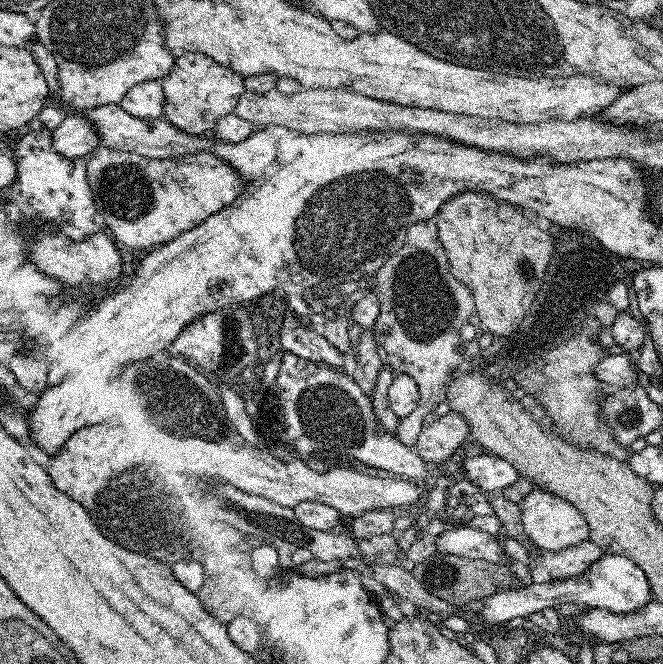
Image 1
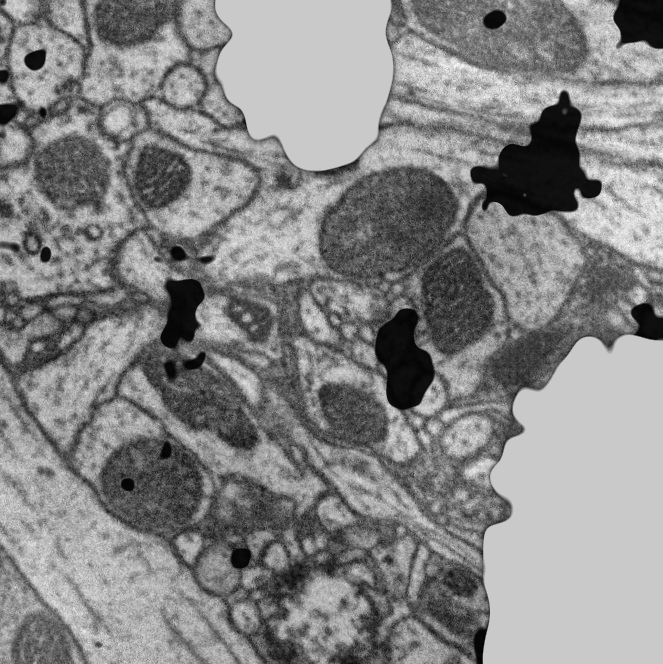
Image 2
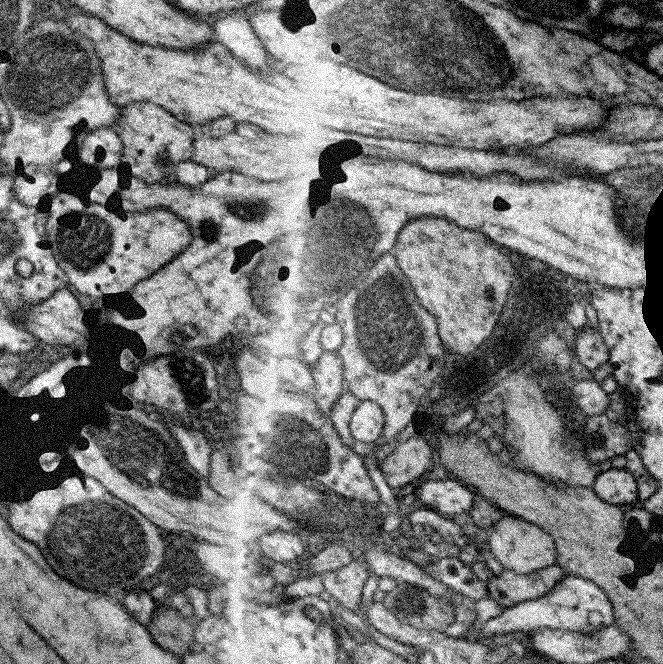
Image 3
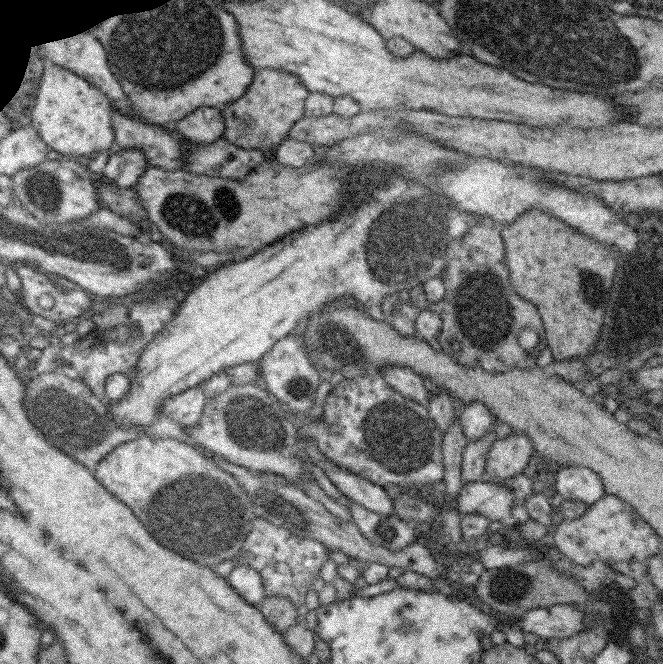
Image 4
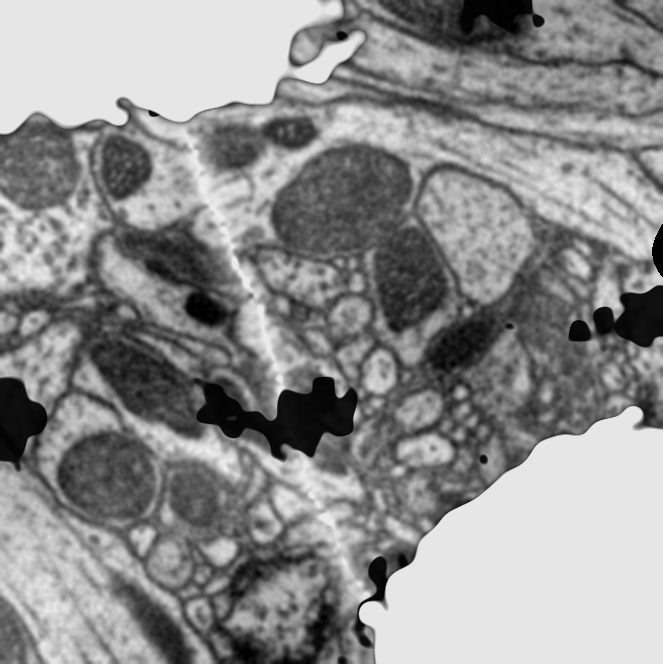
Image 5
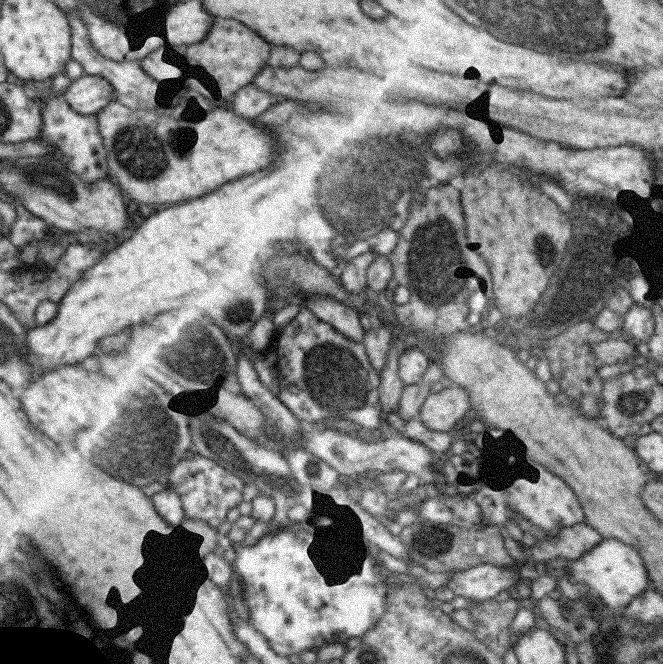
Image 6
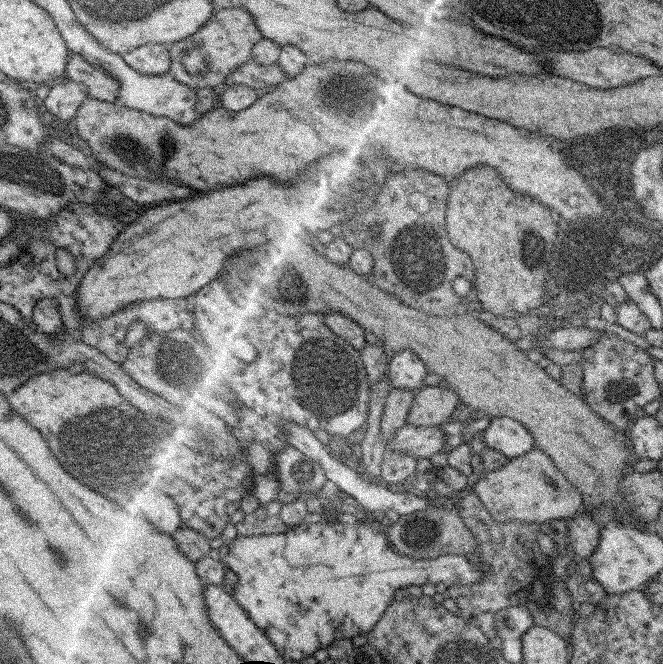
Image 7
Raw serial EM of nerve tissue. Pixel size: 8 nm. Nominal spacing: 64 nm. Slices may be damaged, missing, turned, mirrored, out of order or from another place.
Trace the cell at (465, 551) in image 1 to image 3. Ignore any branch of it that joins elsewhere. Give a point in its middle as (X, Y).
(453, 571)

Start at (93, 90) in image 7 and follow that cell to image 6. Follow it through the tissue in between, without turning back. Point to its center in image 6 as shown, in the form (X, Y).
(131, 86)

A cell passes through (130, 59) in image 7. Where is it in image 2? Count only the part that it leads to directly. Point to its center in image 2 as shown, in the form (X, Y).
(185, 86)

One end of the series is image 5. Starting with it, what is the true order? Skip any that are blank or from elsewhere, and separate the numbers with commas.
5, 2, 3, 1, 6, 4, 7

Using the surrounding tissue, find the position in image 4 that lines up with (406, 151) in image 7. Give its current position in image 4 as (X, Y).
(458, 207)

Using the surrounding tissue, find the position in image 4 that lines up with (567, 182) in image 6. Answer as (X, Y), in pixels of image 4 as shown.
(608, 214)

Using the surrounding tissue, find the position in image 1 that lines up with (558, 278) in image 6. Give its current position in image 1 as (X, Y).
(541, 300)

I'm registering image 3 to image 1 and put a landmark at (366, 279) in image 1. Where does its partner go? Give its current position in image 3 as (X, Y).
(324, 308)

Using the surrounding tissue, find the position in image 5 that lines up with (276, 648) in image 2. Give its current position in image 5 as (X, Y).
(228, 644)

